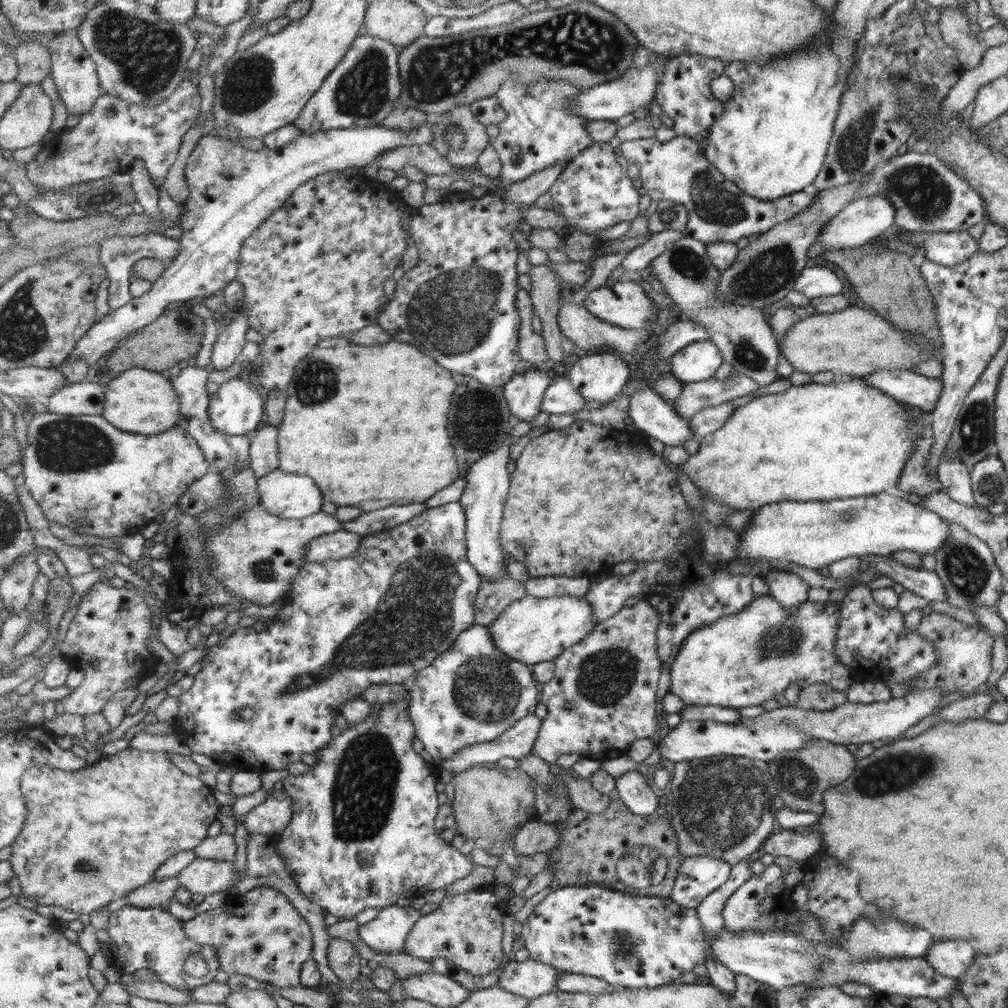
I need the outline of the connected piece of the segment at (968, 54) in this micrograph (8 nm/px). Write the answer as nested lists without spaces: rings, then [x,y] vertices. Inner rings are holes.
[[[941,9],[938,12],[938,33],[949,49],[956,50],[957,63],[963,71],[976,68],[981,63],[983,48],[969,31],[971,22],[964,10]]]

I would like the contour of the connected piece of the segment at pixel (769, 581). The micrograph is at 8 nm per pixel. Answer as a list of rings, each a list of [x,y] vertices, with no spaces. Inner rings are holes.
[[[772,569],[767,571],[763,579],[770,597],[785,608],[794,609],[807,600],[809,587],[791,571]]]

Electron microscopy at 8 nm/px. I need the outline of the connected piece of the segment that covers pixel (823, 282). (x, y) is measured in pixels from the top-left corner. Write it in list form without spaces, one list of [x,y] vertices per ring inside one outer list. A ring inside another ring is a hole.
[[[814,266],[803,267],[799,271],[799,278],[793,284],[793,290],[801,292],[809,299],[817,296],[833,296],[841,292],[841,282],[833,273],[832,267]]]

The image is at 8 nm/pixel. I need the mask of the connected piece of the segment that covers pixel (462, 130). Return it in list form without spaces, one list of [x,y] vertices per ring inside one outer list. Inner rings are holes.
[[[469,104],[458,106],[437,116],[437,121],[434,121],[433,134],[435,134],[435,139],[430,145],[456,167],[476,166],[481,153],[484,153],[487,146],[492,142],[487,136],[486,126],[477,120]]]

